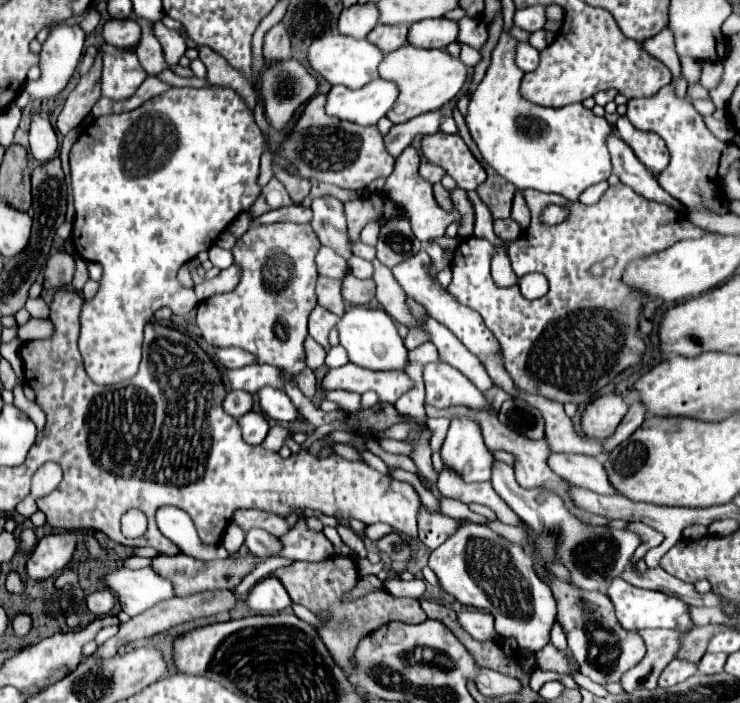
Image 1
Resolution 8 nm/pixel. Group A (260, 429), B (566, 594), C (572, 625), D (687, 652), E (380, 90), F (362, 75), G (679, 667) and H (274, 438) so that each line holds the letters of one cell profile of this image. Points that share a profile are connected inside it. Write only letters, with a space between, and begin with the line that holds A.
A
B C
D
E
F
G
H

